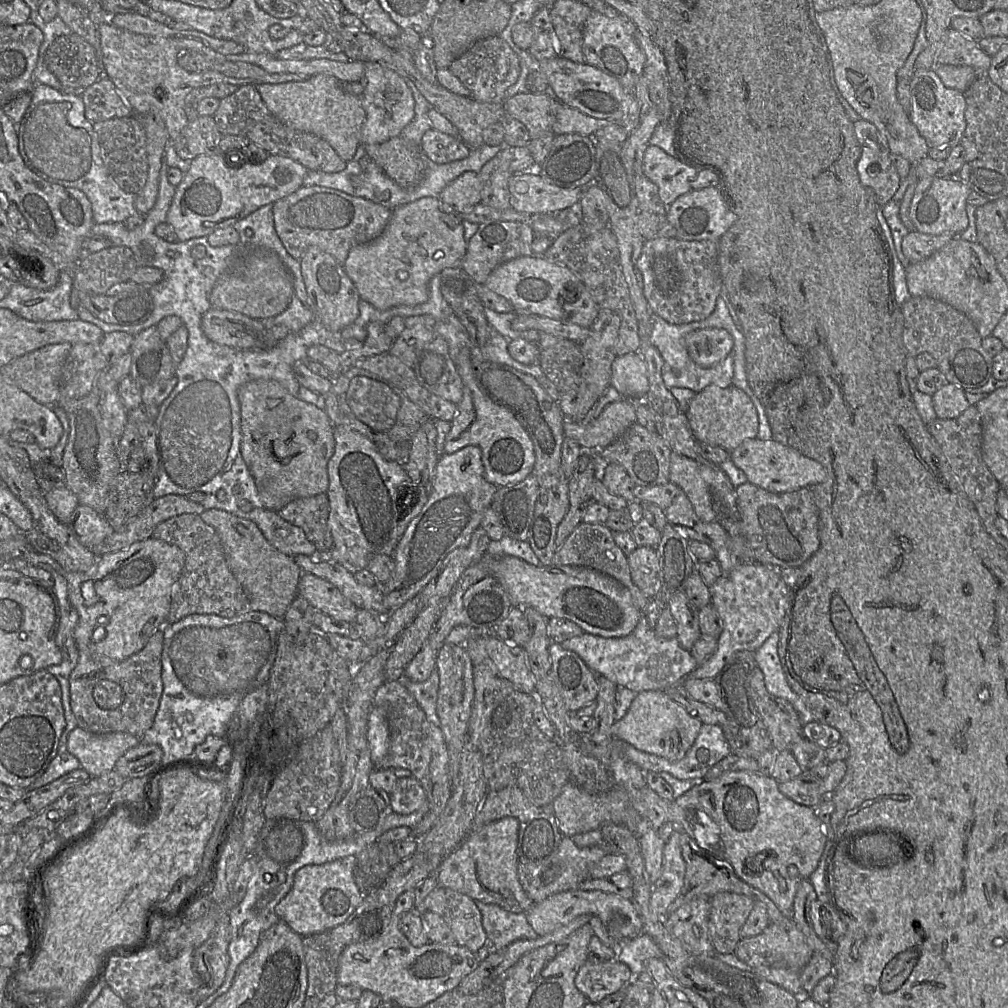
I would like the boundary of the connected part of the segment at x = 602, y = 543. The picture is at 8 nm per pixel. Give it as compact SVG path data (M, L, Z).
M581 522L566 538L563 545L559 547L553 556L553 565L555 566L583 566L602 572L615 580L619 581L629 589L634 605L642 612L650 602L647 597L633 583L627 556L616 545L613 532L605 524Z

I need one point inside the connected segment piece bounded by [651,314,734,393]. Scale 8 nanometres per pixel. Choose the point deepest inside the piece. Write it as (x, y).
(678, 370)

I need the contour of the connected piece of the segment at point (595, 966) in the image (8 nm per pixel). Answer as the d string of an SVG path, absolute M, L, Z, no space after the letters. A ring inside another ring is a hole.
M590 955L575 977L575 985L587 1001L599 1004L605 997L623 989L634 978L630 968L617 958L603 960Z

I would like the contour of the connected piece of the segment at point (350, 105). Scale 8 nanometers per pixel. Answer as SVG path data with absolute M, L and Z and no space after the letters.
M316 74L303 81L256 85L268 110L290 129L311 133L324 139L338 156L348 162L360 145L365 111L358 96L346 92L334 76Z

